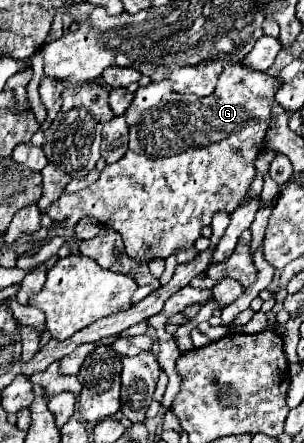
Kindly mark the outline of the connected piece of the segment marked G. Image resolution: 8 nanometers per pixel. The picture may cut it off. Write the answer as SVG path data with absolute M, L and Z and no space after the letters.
M238 63L226 65L218 77L216 91L208 97L174 93L170 81L140 87L124 115L130 125L126 155L118 163L106 165L100 179L90 187L72 195L62 195L50 205L46 215L60 227L74 227L82 217L94 217L98 223L116 229L124 239L128 257L142 263L166 259L174 251L190 249L200 237L200 229L212 223L214 213L232 213L248 193L256 177L254 161L264 151L264 137L270 127L270 111L278 85L282 85L282 79L268 77L262 71L252 71Z

